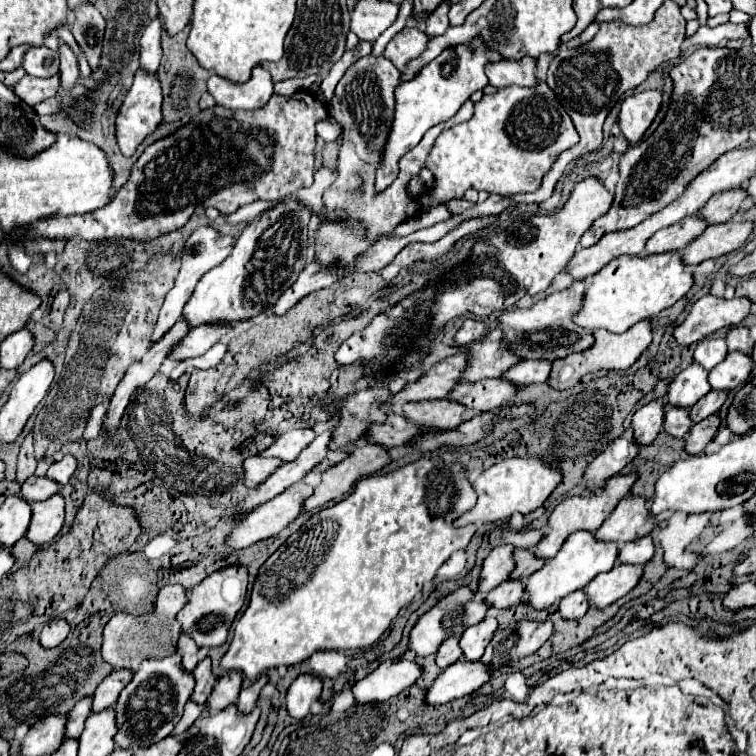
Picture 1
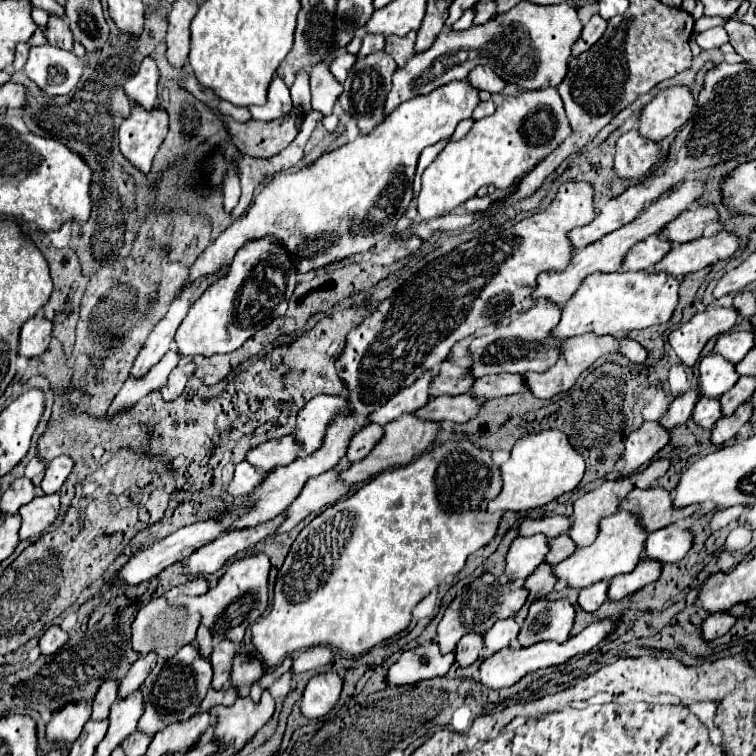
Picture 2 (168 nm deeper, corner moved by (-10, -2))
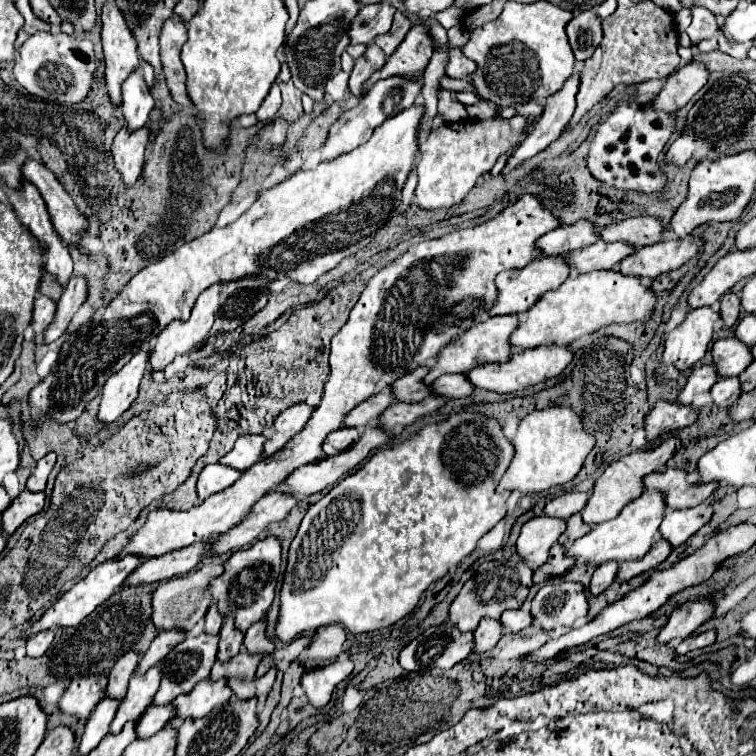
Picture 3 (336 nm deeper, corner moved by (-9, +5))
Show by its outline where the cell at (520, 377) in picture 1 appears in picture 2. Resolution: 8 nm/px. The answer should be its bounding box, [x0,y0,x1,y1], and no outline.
[471,373,527,399]

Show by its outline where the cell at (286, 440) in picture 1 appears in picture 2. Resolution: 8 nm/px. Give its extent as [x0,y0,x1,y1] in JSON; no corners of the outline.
[247,435,303,471]

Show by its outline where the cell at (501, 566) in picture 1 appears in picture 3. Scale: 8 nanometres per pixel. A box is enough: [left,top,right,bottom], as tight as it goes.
[516,516,566,568]

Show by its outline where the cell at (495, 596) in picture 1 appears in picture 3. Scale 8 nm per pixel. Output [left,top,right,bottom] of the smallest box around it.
[534,544,576,584]

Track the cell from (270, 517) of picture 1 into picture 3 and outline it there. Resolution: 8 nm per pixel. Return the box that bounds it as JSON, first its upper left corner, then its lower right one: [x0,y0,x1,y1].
[122,542,206,586]

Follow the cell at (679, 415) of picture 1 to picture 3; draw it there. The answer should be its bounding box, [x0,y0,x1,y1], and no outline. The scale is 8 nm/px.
[710,376,742,408]

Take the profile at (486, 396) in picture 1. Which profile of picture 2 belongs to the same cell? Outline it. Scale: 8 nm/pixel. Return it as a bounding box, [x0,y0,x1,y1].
[415,393,483,423]

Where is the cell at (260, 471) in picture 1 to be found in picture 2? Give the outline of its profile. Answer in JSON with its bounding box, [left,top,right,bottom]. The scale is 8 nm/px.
[227,461,265,499]

